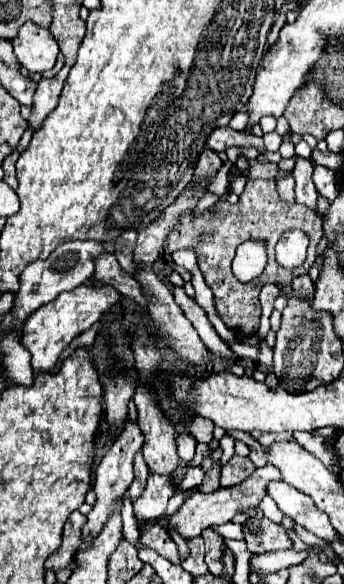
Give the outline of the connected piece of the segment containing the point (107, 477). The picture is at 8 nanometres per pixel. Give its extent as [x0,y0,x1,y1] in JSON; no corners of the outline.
[83,420,143,540]

